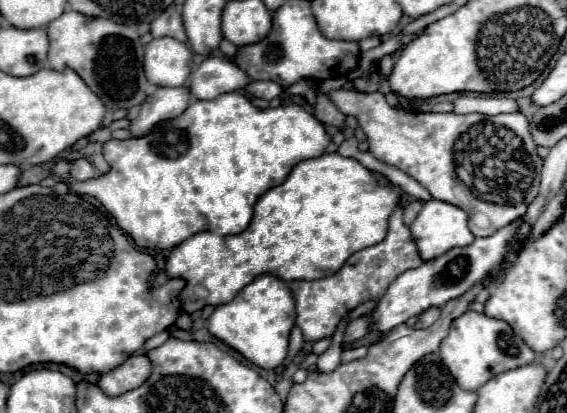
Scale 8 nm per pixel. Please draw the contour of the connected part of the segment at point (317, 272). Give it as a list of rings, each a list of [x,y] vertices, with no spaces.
[[[336,152],[322,154],[320,158],[296,164],[296,168],[292,168],[284,184],[274,186],[264,196],[260,196],[260,200],[254,206],[254,218],[242,234],[224,238],[214,232],[200,232],[178,244],[166,260],[166,274],[170,278],[180,276],[186,280],[184,312],[188,314],[198,312],[208,304],[228,304],[246,284],[250,284],[254,278],[262,274],[276,276],[284,282],[320,280],[336,274],[348,260],[348,256],[352,256],[354,252],[382,242],[388,228],[388,216],[398,204],[398,186],[380,186],[374,180],[372,172],[354,158],[344,158]]]

